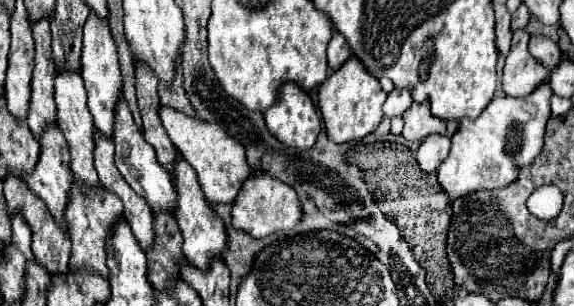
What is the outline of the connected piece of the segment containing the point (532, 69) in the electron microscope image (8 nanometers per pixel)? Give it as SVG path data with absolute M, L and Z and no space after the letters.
M518 29L512 35L512 47L506 55L504 75L502 75L502 89L510 97L526 97L530 95L538 83L548 79L548 71L534 61L528 53L530 35L526 29Z

